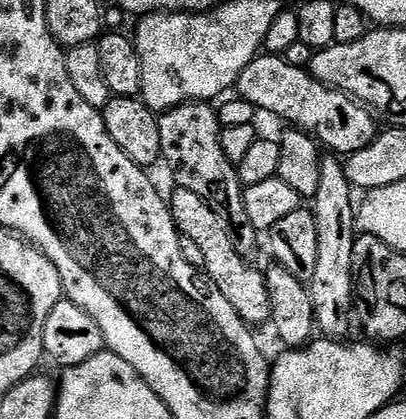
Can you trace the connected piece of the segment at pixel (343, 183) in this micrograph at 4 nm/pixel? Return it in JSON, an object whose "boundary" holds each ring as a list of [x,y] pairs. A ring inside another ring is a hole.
{"boundary":[[[328,153],[321,158],[322,178],[318,181],[318,193],[310,201],[310,210],[318,225],[318,265],[312,282],[307,284],[310,301],[314,305],[314,317],[319,334],[325,339],[344,341],[354,327],[354,284],[352,258],[357,237],[357,204],[352,203],[354,188],[346,177],[344,163]],[[353,303],[353,311],[352,311]]]}

